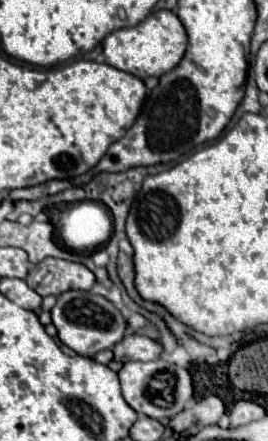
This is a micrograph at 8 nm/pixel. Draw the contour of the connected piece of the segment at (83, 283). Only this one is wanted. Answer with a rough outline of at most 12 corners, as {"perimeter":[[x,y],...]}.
{"perimeter":[[41,261],[26,277],[40,296],[88,291],[94,275],[74,261]]}

